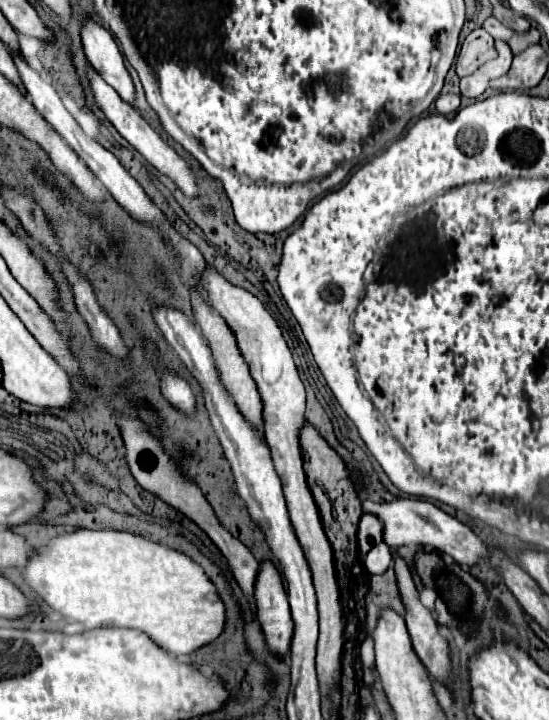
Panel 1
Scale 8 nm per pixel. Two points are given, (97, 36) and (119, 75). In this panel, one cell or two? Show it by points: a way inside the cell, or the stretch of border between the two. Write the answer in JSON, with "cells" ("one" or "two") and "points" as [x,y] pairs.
{"cells":"one","points":[[110,56]]}

